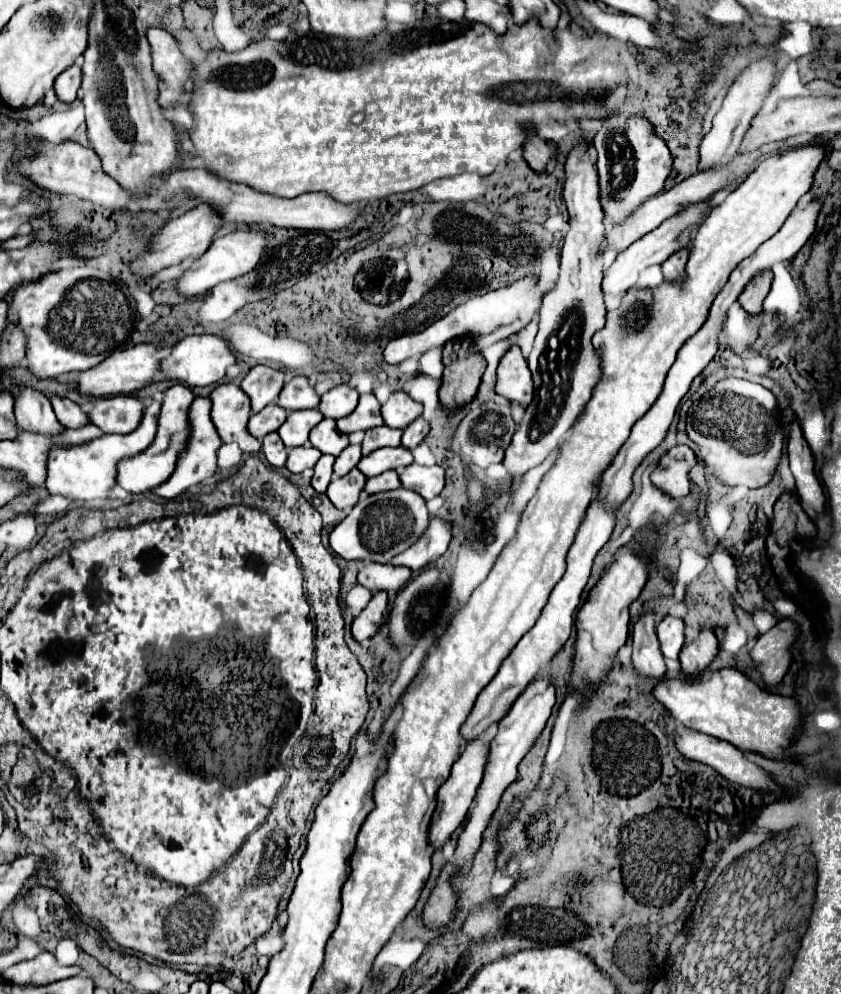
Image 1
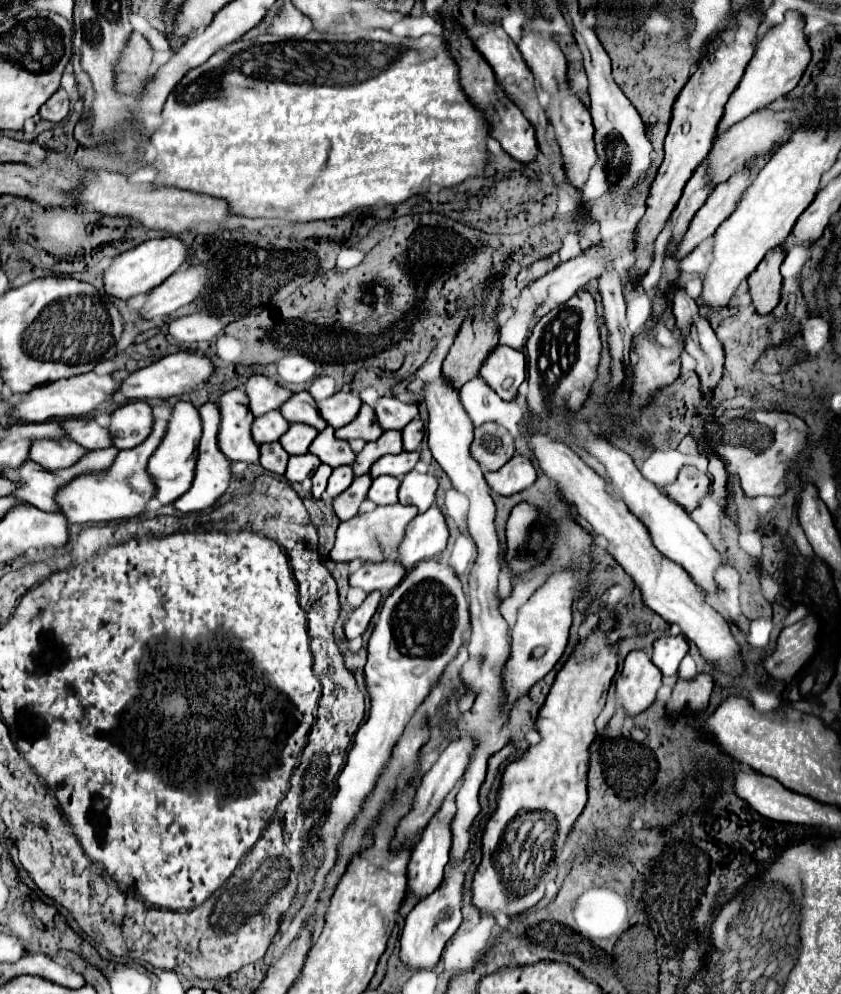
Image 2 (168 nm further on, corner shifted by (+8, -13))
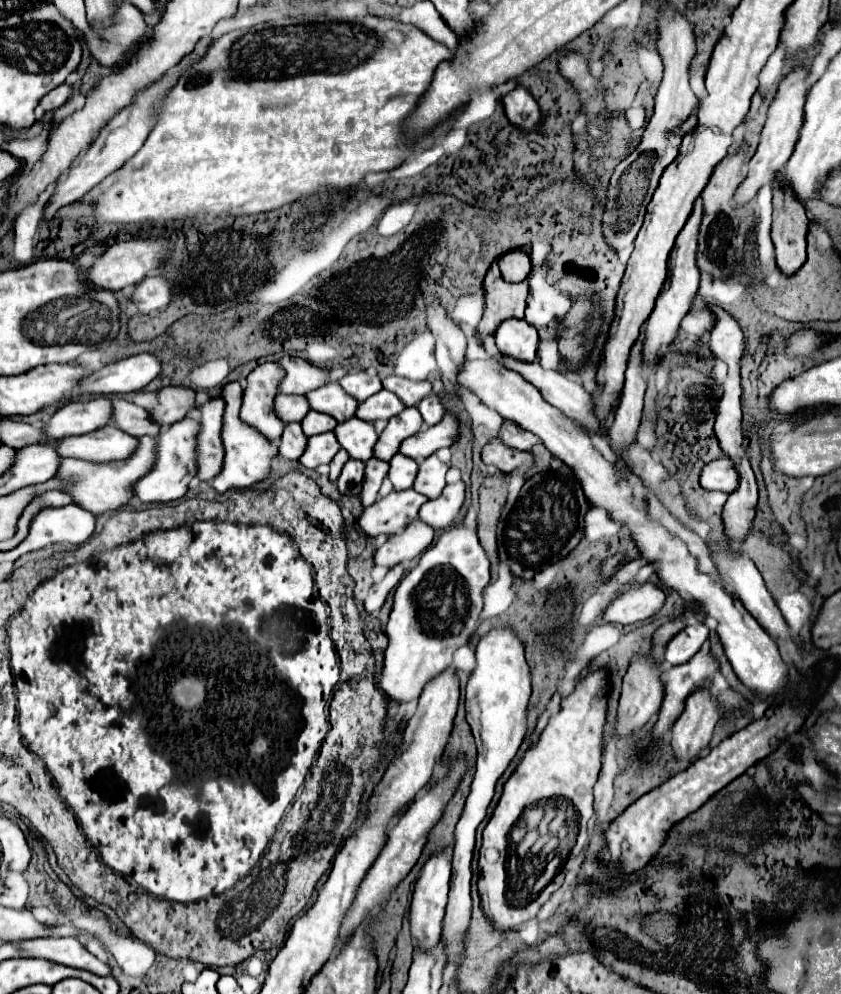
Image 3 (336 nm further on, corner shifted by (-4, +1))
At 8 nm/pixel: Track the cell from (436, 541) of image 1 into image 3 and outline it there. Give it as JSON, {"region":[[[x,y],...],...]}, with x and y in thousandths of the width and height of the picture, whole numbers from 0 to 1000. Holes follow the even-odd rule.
{"region":[[[548,483],[541,487],[532,487],[520,503],[508,503],[501,509],[498,521],[515,533],[532,533],[546,519],[551,503],[553,503],[553,487]]]}

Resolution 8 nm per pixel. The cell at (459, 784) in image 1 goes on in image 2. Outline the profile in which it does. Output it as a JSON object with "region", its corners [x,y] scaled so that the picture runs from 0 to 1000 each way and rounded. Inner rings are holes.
{"region":[[[515,823],[489,857],[484,891],[496,905],[503,905],[515,899],[527,885],[527,875],[534,867],[536,853],[534,835],[534,827],[520,827]]]}

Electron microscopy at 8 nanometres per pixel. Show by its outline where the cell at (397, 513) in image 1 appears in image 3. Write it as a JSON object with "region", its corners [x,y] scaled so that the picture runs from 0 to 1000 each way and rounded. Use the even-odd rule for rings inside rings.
{"region":[[[491,491],[479,495],[467,493],[463,499],[432,513],[427,529],[441,541],[451,537],[472,537],[496,521],[496,515],[505,505],[508,499],[493,495]]]}

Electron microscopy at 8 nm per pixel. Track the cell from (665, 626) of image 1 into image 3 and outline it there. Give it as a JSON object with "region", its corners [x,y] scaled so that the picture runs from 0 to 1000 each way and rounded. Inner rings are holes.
{"region":[[[838,628],[817,630],[815,634],[810,634],[795,644],[791,652],[791,664],[800,670],[819,666],[826,660],[826,656],[834,652],[834,648],[841,644],[841,640],[843,640],[843,634]]]}

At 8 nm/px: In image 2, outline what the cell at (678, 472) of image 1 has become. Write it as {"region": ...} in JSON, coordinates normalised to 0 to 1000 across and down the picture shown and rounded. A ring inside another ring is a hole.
{"region":[[[812,469],[805,483],[795,487],[788,495],[805,507],[815,509],[817,513],[826,513],[834,501],[843,495],[843,491],[845,491],[845,481],[841,477],[831,475],[824,469]]]}

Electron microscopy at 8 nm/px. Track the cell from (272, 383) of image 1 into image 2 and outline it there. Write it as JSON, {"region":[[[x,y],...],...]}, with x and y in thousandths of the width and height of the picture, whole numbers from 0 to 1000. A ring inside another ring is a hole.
{"region":[[[310,376],[296,380],[296,384],[291,386],[291,394],[298,402],[296,410],[298,410],[301,419],[313,419],[322,412],[332,412],[334,406],[341,404],[348,396],[341,390],[332,388],[329,384],[325,384],[317,378],[310,378]]]}

